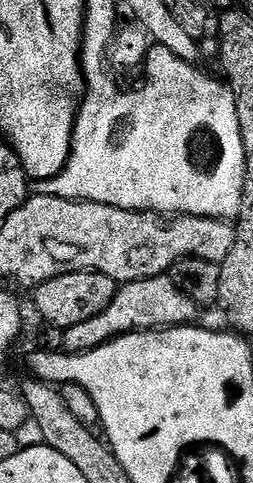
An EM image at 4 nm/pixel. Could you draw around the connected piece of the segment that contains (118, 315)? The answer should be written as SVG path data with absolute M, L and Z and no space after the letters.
M171 276L151 277L137 281L123 282L117 288L114 299L102 315L78 323L78 327L64 330L64 349L70 353L89 353L115 337L124 337L128 333L150 333L157 329L181 329L184 325L196 325L196 316L202 313L201 306L195 305L189 297L176 289Z

